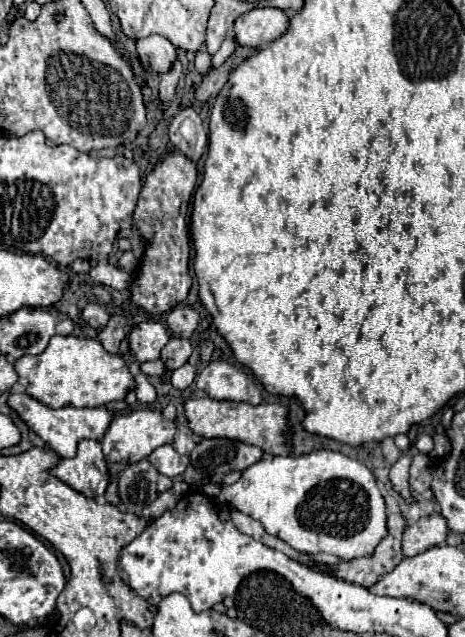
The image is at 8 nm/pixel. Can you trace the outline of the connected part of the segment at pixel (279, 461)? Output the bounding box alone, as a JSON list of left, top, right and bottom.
[201,451,387,565]

